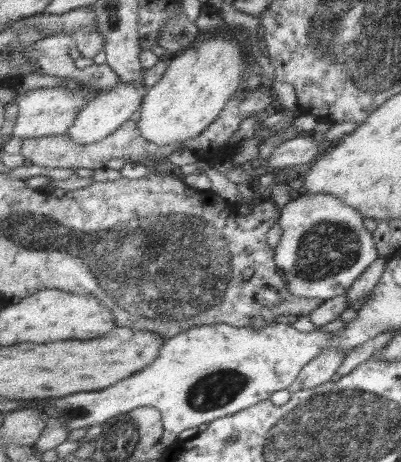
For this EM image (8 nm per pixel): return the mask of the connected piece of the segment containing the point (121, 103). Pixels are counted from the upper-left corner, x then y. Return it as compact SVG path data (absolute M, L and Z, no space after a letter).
M120 82L115 88L106 91L95 92L88 104L76 118L67 135L73 142L80 145L90 145L109 137L118 128L121 128L129 118L142 108L147 88Z

